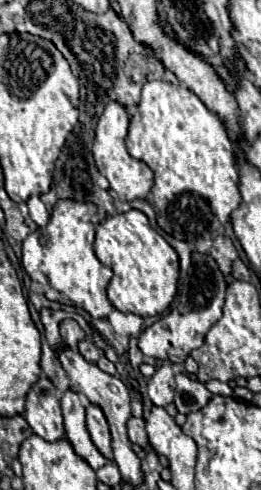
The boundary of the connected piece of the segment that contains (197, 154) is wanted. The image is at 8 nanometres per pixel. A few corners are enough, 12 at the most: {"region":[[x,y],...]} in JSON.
{"region":[[143,85],[129,153],[157,225],[211,239],[239,207],[225,123],[185,85]]}

